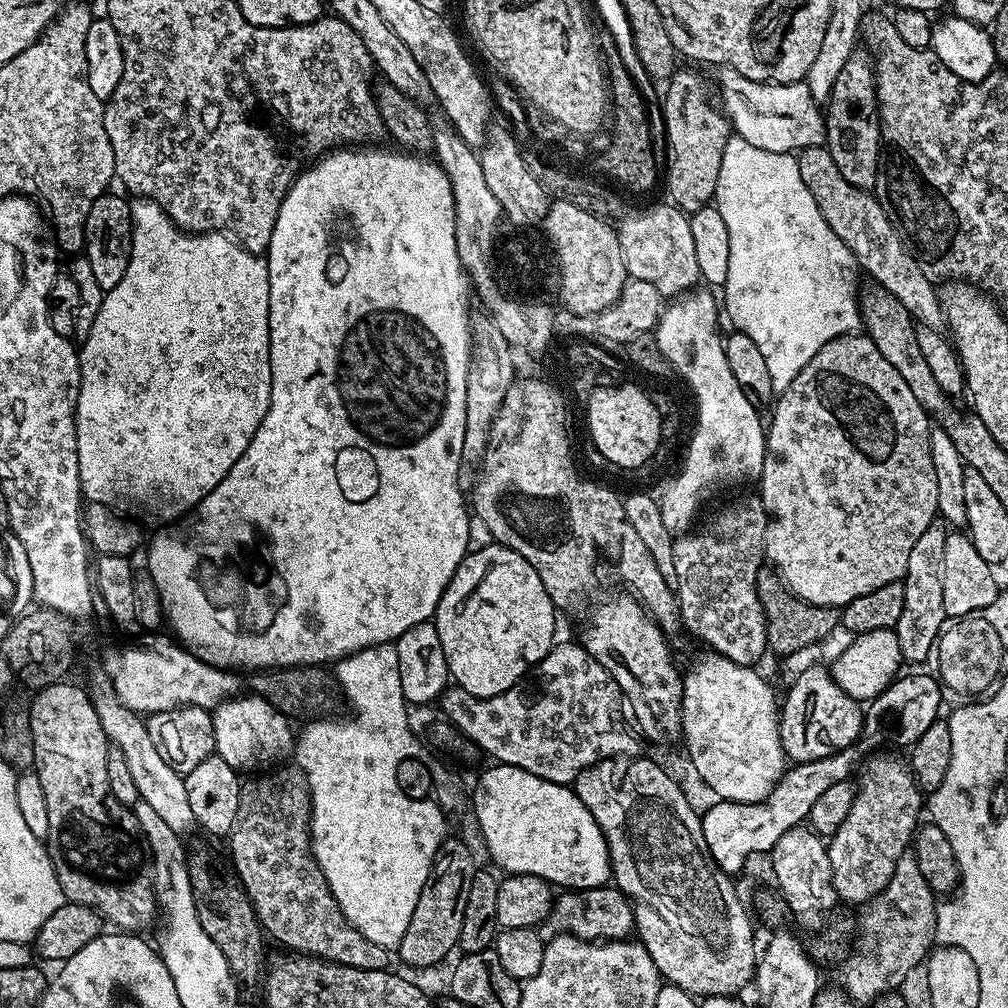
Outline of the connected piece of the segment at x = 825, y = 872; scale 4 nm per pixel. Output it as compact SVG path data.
M801 826L786 830L786 834L782 834L782 838L778 838L778 842L772 847L770 859L779 895L787 907L791 911L793 908L802 919L812 920L838 904L838 897L832 885L828 849L825 841L817 836L811 827Z

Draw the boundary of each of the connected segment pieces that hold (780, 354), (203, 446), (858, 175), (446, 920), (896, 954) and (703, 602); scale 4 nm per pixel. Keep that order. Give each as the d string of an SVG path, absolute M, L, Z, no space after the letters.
M729 135L726 150L722 154L722 170L718 170L718 186L716 187L714 206L722 214L722 218L726 222L726 231L730 234L730 270L726 274L726 282L722 289L723 311L726 313L727 319L728 316L732 319L731 327L735 331L750 334L750 338L754 338L754 342L758 342L758 350L762 350L762 358L766 358L766 366L770 370L770 382L773 389L777 393L784 392L790 386L790 382L794 382L794 378L798 378L802 366L806 366L806 362L810 362L810 358L814 358L814 354L818 354L818 350L822 350L822 346L826 346L826 342L839 336L855 333L861 327L860 301L858 291L856 292L857 262L846 243L842 242L842 238L838 238L838 235L834 234L834 230L827 224L817 203L814 202L813 195L802 182L798 170L798 160L793 153L758 150L758 146L750 146L750 142L746 142L740 136Z
M136 198L132 206L132 253L122 282L104 294L104 301L94 318L94 326L79 345L80 389L76 403L76 449L80 471L80 491L85 501L110 504L120 510L136 507L152 520L176 522L183 512L191 513L197 504L230 474L230 466L246 454L246 446L254 438L266 410L270 406L272 375L270 374L270 274L263 255L247 252L231 236L223 232L189 234L181 232L176 223L153 200Z
M854 51L838 74L824 112L824 144L846 182L863 190L875 189L882 171L882 137L880 107L876 101L876 66L871 51Z
M445 839L438 854L432 859L432 872L426 886L418 894L418 906L410 918L406 934L398 949L400 960L412 968L432 968L440 964L453 951L457 951L462 934L462 914L466 911L466 897L470 891L470 878L478 871L472 852L460 840Z
M905 852L895 864L890 882L859 909L864 936L855 937L857 948L852 960L839 961L839 987L853 1005L868 1006L878 997L901 989L911 972L923 965L936 944L937 903L935 893L922 877L915 853Z
M759 495L740 496L737 500L732 500L729 504L724 504L704 525L693 527L691 530L677 535L674 540L674 574L676 583L674 591L676 599L680 601L680 619L683 627L688 627L694 635L700 640L708 643L707 647L720 656L730 658L730 662L738 662L749 666L759 665L759 660L763 658L764 652L769 651L768 647L768 627L764 617L764 607L760 601L760 595L756 589L756 571L765 563L764 558L764 539L766 538L766 526L768 525L768 516L764 513L764 504L760 501Z

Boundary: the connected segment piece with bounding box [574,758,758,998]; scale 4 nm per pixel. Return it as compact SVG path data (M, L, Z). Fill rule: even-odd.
M632 758L627 761L628 764L621 772L615 772L613 761L603 760L594 766L590 766L586 770L582 770L578 774L578 778L574 781L574 790L578 794L578 798L582 802L582 806L586 806L586 810L590 810L590 814L594 814L594 822L598 822L598 826L602 830L602 834L608 843L608 853L612 859L612 880L615 887L619 888L629 900L640 904L660 923L660 928L644 928L641 927L638 932L639 943L650 954L650 958L654 958L654 966L658 966L661 977L667 983L676 985L677 988L688 992L691 996L703 998L705 996L736 996L744 987L753 983L756 966L758 963L758 944L756 948L756 940L752 937L752 922L744 913L744 904L740 901L740 896L736 893L736 888L732 885L733 877L729 873L724 872L714 862L714 858L710 854L710 850L706 846L706 838L702 830L702 816L699 811L692 809L692 804L688 801L688 796L682 789L676 785L676 780L670 773L664 772L664 768L660 764L655 764L652 760L644 760L645 758Z

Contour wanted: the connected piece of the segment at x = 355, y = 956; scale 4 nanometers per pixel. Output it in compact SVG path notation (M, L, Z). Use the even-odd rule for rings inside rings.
M280 766L275 770L253 775L241 783L236 824L230 833L232 864L236 867L235 879L248 895L248 901L252 903L252 909L260 919L261 929L271 939L273 936L278 943L288 947L285 949L296 954L319 956L321 960L332 960L336 964L354 966L358 970L387 969L389 949L370 942L340 913L328 879L312 856L311 827L312 796L299 768Z

